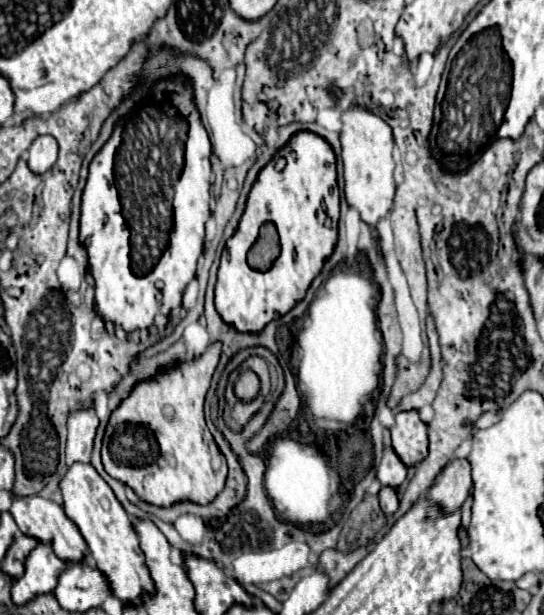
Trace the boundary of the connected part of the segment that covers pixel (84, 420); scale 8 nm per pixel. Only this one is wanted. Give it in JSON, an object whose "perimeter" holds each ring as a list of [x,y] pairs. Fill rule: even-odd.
{"perimeter":[[[94,407],[76,409],[68,415],[68,443],[66,443],[66,465],[76,461],[88,463],[92,453],[92,441],[96,435],[98,417]]]}

